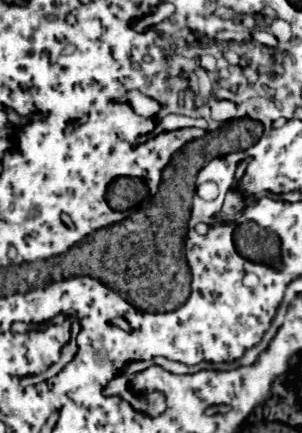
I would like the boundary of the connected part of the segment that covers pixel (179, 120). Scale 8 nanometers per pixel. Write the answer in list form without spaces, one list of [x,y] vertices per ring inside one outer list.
[[[170,113],[166,117],[162,117],[156,125],[156,131],[176,131],[176,129],[182,129],[182,127],[200,127],[200,129],[206,129],[208,123],[204,119],[192,119],[192,117],[186,117],[186,115],[178,115],[178,113]]]

